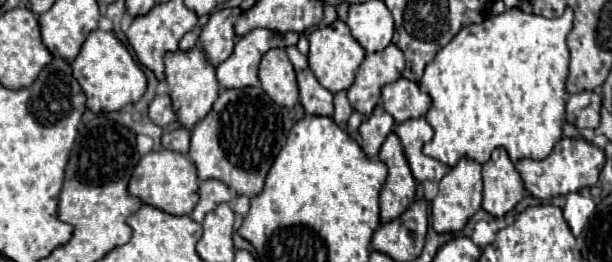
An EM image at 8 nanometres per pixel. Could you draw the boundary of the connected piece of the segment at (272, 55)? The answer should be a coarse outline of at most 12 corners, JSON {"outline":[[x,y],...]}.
{"outline":[[271,48],[259,82],[275,104],[299,102],[295,70],[285,48]]}

